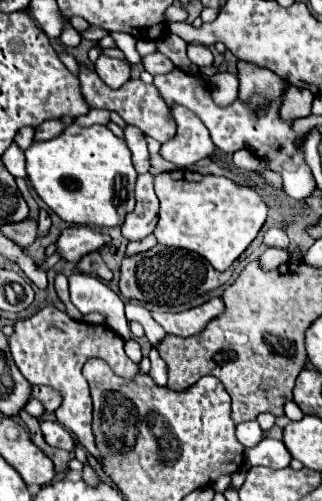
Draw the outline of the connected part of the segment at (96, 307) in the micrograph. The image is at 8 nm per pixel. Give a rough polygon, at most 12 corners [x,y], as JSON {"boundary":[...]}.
{"boundary":[[72,273],[70,301],[100,313],[124,341],[124,301],[102,279]]}

